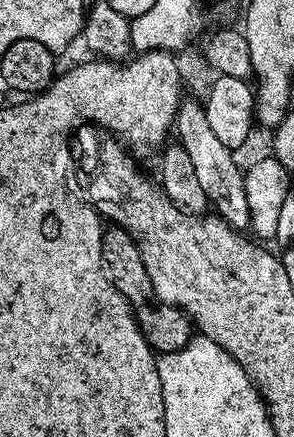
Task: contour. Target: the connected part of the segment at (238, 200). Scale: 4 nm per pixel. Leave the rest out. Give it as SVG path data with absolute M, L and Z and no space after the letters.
M182 99L177 108L175 121L175 136L195 166L195 175L199 178L200 185L206 191L216 215L225 220L231 227L238 230L249 228L249 211L247 210L247 190L245 189L245 174L242 165L233 161L234 153L211 130L207 122L205 105L200 99Z

